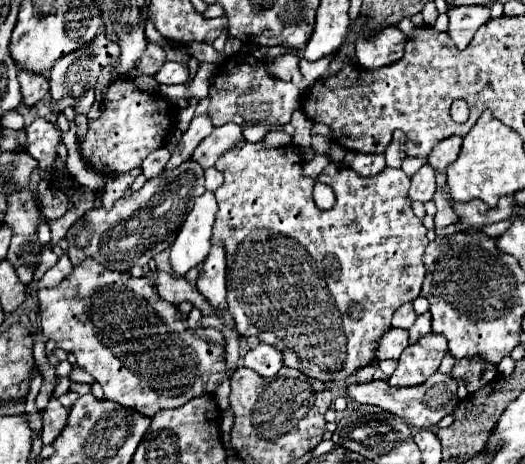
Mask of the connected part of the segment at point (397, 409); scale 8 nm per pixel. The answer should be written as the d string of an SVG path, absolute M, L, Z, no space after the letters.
M439 371L433 373L429 377L429 381L425 381L423 385L403 387L403 389L391 387L387 381L379 381L379 379L369 381L369 383L351 381L351 383L347 383L347 397L353 399L355 403L361 403L361 405L377 405L379 409L401 417L407 425L413 425L417 429L427 429L427 427L437 425L447 413L455 411L455 407L457 407L457 383L449 375L443 375Z

